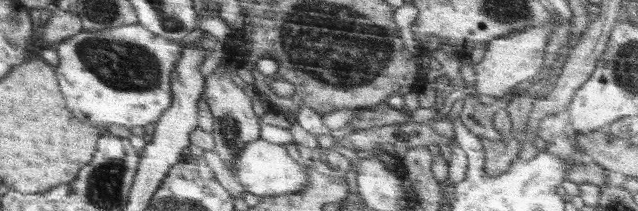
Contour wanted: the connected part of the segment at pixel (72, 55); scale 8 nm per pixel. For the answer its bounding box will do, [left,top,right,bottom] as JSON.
[55,23,181,130]

